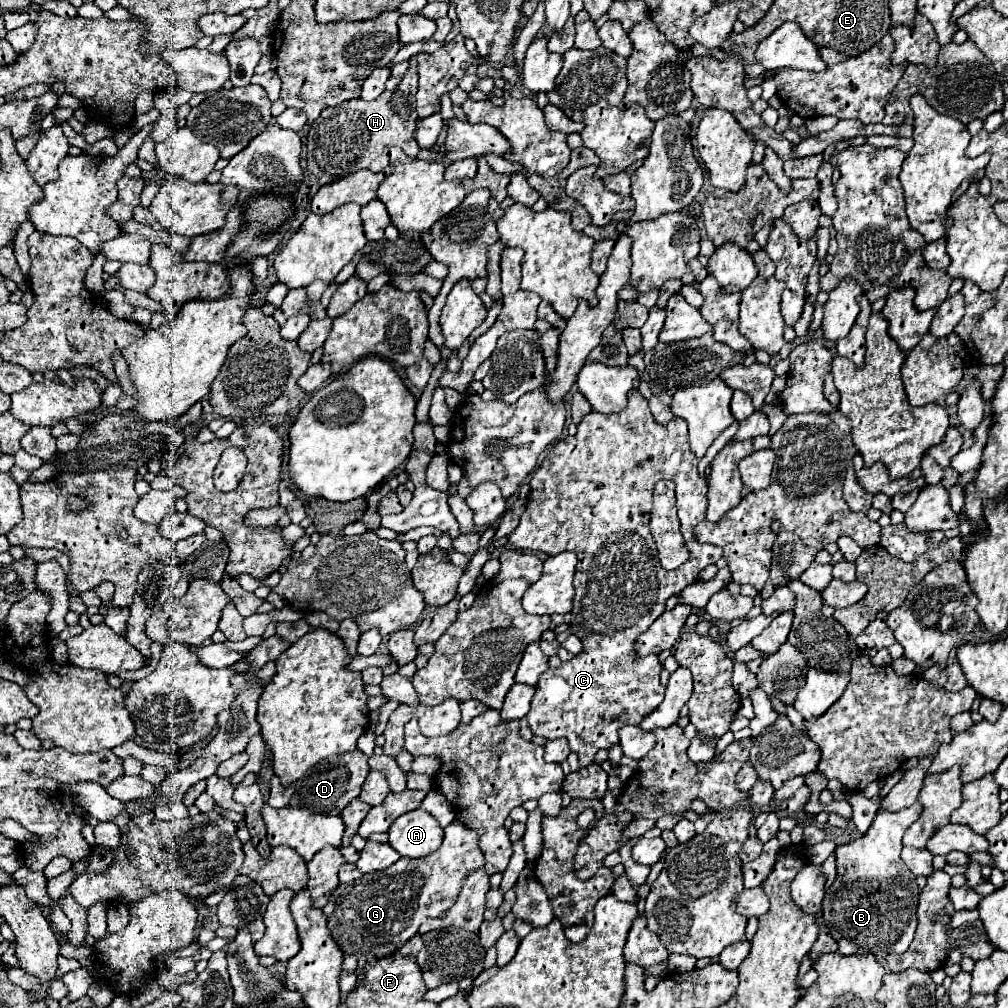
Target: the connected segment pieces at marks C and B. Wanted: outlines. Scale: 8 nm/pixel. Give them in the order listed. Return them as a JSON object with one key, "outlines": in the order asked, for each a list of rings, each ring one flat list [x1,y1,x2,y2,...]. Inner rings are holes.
{"outlines":[[[631,389,629,391,629,397,627,397,627,407,621,411,621,413,613,413,613,415,603,415,603,413,597,413,597,411,591,411,589,415,583,417,583,421,577,425,577,433,573,437,565,437,561,441,557,441,549,455,543,459,543,463,539,465,539,471,535,471,531,475,531,493,529,493,529,499,527,499,527,505,525,505,525,511,521,515,521,521,517,525,517,529,509,535,509,541,517,547,517,549,523,549,523,551,541,551,541,553,547,553,549,556,555,556,561,551,573,551,579,559,577,563,577,573,575,573,575,599,573,599,573,621,571,621,571,631,583,641,583,651,579,655,575,655,571,661,567,663,561,663,557,669,547,669,539,683,537,683,537,691,535,691,535,697,533,697,533,703,531,703,531,711,527,715,527,721,531,723,531,731,533,735,539,735,539,737,545,737,545,739,557,739,557,737,565,737,569,739,569,747,571,751,579,753,579,765,585,767,585,765,591,765,593,763,593,757,599,749,611,749,613,745,619,743,619,727,623,725,639,725,643,721,643,717,647,717,661,701,663,701,663,691,665,687,659,683,659,673,661,673,661,663,657,659,657,655,647,655,647,657,637,657,633,653,633,647,635,647,635,641,637,637,649,629,649,625,665,611,665,603,671,595,675,593,681,593,681,589,685,589,687,585,695,583,695,577,699,575,701,569,705,569,707,565,713,565,717,563,717,559,721,557,721,549,715,547,715,545,701,545,699,541,695,541,693,537,693,527,697,523,701,523,705,519,705,511,707,511,707,481,699,475,697,471,697,465,699,465,699,459,695,457,695,453,689,449,689,439,687,439,687,425,685,421,681,419,673,419,669,421,667,425,659,425,651,411,649,411,649,405,647,405,647,399,639,393,639,389],[657,473,661,473,663,479,673,479,677,481,677,511,681,515,681,533,685,537,685,543,689,547,689,561,683,563,679,569,675,571,667,571,661,567,661,563,657,561,657,549,655,549,655,541,651,541,651,533,649,533,649,513,651,513,651,491,657,483]],[[921,803,901,811,881,811,869,831,847,845,835,849,837,877,823,897,823,919,839,943,841,955,873,953,885,967,889,953,905,953,913,941,917,925,919,887,901,859,901,839,911,823,921,815]]]}

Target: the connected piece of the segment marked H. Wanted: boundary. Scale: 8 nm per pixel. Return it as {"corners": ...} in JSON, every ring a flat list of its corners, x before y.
{"corners":[[411,57,411,67,403,75,403,83,393,89,381,93,375,101,363,99,349,99,337,107,325,109,319,119,311,125,307,135,307,167,319,179,321,185,333,183,349,173,359,169,383,171,389,165,385,155,385,147,397,145,409,157,419,153,419,145,415,141,417,131,417,111,413,109,417,93,417,71,415,71,415,57]]}

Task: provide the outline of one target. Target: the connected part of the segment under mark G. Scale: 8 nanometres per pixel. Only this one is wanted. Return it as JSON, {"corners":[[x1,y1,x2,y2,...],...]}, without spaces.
{"corners":[[455,819,449,823,449,827,445,827,441,847,429,857,401,857,383,871,373,871,353,883,339,885,331,895,331,901,323,907,325,915,329,917,333,939,345,955,389,955,393,949,403,947,425,919,445,913,453,901,457,901,457,893,461,891,465,877,483,865,485,857,479,847,477,831,461,825,461,821]]}

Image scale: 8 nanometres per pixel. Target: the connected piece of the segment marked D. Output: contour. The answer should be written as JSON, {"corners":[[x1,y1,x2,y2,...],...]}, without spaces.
{"corners":[[351,751,351,753,341,753,341,755,331,755,325,761,319,761,315,767,311,767,305,777,301,777,295,783,295,795,291,799,291,807,305,807,313,813,333,813,339,815,351,799,359,797,361,785,369,773,367,765,367,755,361,751]]}

